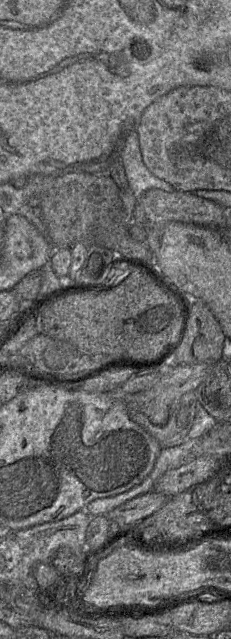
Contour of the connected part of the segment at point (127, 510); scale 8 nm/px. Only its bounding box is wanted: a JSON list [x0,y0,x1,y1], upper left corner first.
[107,490,169,528]

